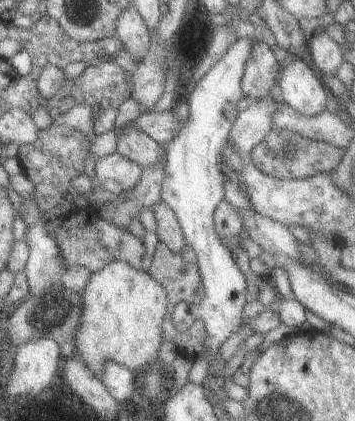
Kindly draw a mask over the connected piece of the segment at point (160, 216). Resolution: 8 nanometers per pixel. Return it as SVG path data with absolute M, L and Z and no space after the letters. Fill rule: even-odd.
M160 199L151 209L157 222L157 238L162 242L170 251L180 254L183 249L190 249L190 246L185 243L183 233L178 225L177 219L173 211L165 205Z

